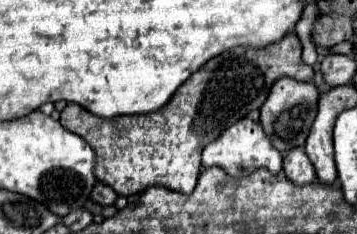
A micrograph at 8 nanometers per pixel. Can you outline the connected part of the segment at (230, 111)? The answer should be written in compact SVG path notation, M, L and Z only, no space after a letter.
M288 33L280 43L272 43L268 47L262 49L246 49L246 47L238 47L232 51L226 51L214 59L210 59L202 69L198 69L178 91L176 95L168 101L166 107L162 107L156 113L144 113L144 115L120 115L120 117L112 117L112 119L102 119L92 115L90 111L86 111L84 107L76 105L76 103L68 103L66 109L60 115L60 123L80 135L82 139L86 139L94 151L96 151L96 179L110 185L118 195L134 195L134 193L142 193L144 189L152 187L152 185L164 185L168 189L174 189L178 193L186 193L190 195L196 187L198 175L200 175L200 155L202 149L216 141L220 137L220 133L234 125L236 121L244 119L250 111L260 109L266 101L266 95L270 93L270 87L282 79L282 77L290 77L296 81L312 81L314 77L314 69L308 67L302 59L300 59L302 47L300 41L296 37L296 33Z

